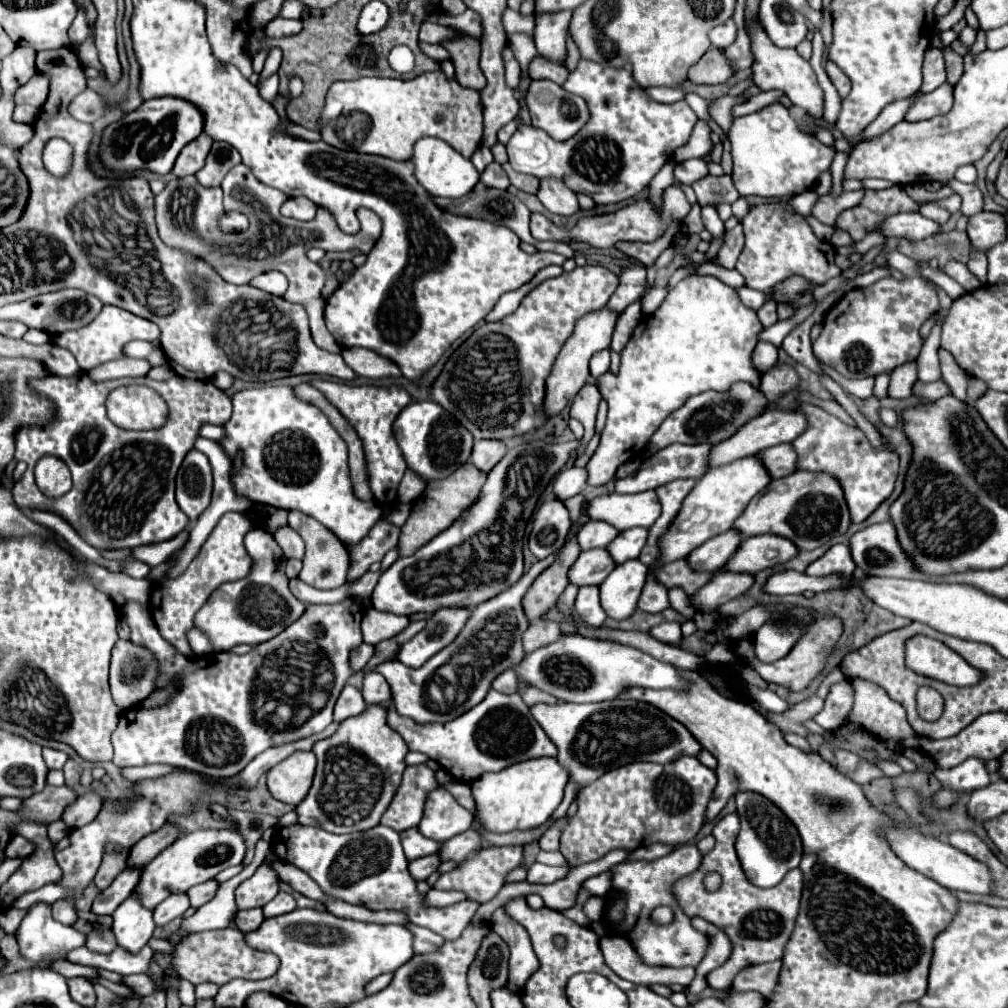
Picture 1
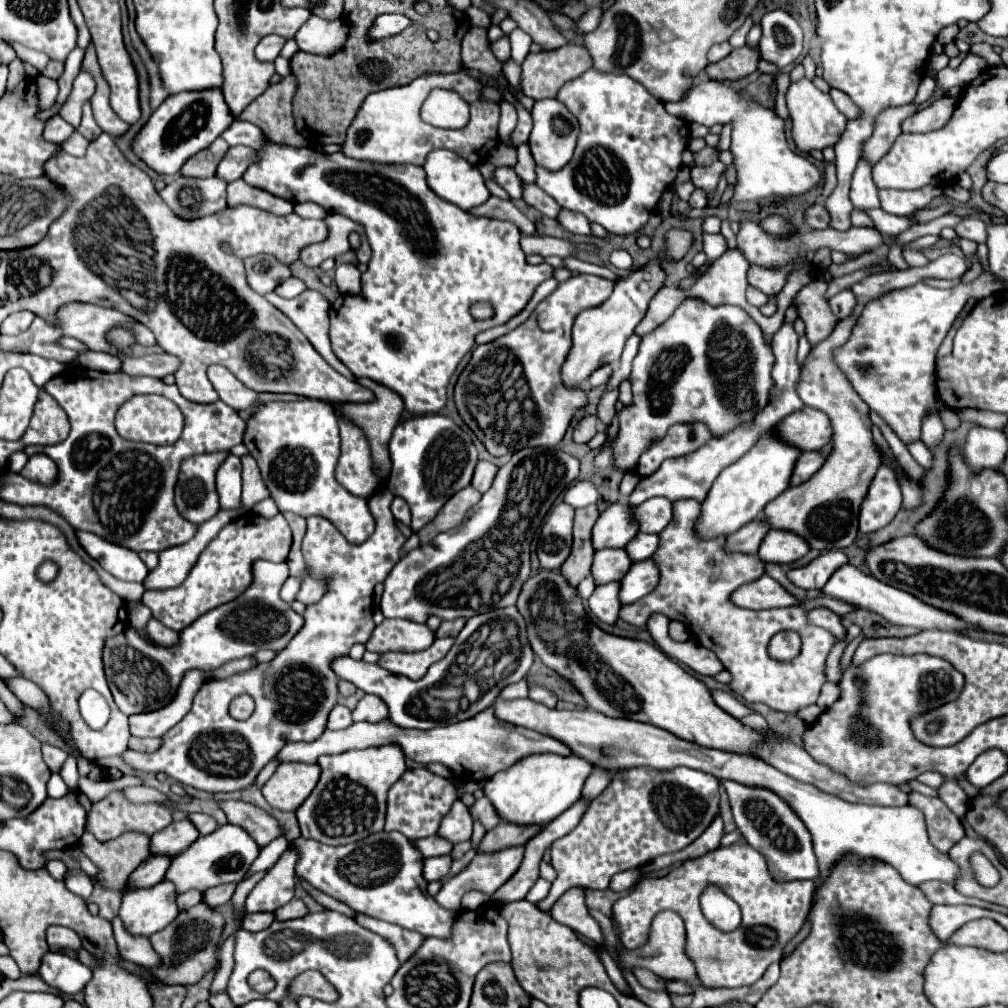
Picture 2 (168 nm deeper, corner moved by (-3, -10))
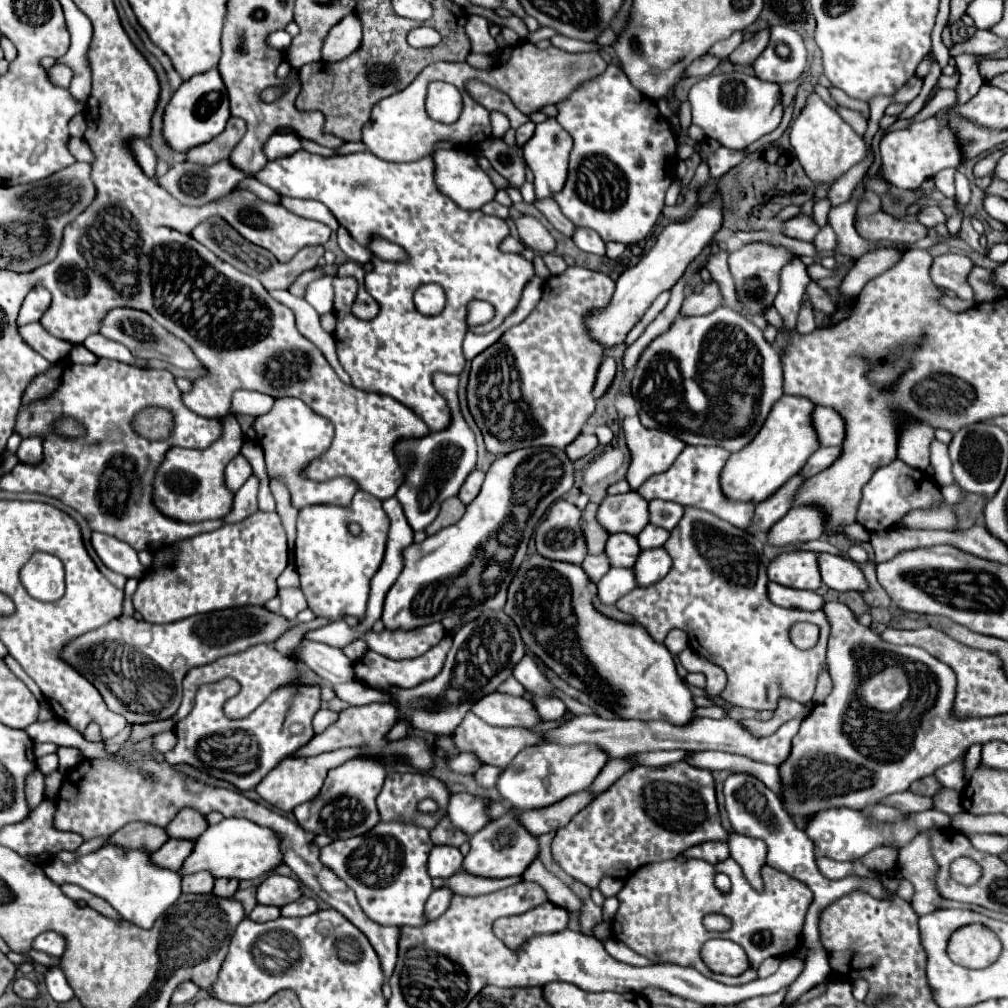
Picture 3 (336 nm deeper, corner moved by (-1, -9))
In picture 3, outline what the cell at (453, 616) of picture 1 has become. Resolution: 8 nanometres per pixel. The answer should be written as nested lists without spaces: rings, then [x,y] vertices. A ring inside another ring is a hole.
[[[447,635],[439,645],[429,649],[425,655],[415,657],[415,659],[403,659],[403,661],[395,661],[395,659],[389,659],[385,655],[379,655],[375,651],[367,651],[359,661],[355,661],[355,667],[353,667],[355,677],[373,689],[411,689],[411,687],[417,687],[423,681],[429,681],[441,673],[445,657],[447,657],[451,646],[452,636]]]

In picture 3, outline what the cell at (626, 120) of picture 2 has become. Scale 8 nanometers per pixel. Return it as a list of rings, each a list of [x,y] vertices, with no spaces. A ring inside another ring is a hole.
[[[613,63],[603,75],[599,75],[599,79],[593,79],[593,83],[583,83],[583,87],[575,89],[571,93],[571,99],[557,105],[557,109],[559,125],[565,127],[573,137],[569,177],[563,191],[555,195],[555,201],[559,203],[563,215],[577,227],[597,231],[605,243],[617,241],[633,245],[643,241],[657,223],[663,209],[665,191],[675,179],[677,141],[669,129],[667,119],[659,113],[657,105],[651,99],[643,97],[629,83],[627,75]]]

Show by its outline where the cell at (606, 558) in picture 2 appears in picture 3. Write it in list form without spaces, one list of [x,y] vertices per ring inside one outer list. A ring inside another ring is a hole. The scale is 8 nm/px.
[[[615,533],[609,537],[607,541],[607,557],[609,563],[615,567],[633,567],[641,549],[637,543],[637,537],[629,535],[629,533]]]

